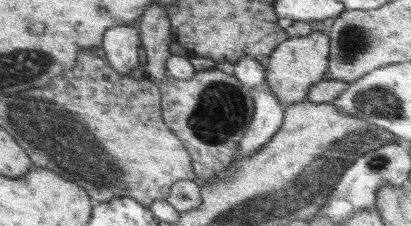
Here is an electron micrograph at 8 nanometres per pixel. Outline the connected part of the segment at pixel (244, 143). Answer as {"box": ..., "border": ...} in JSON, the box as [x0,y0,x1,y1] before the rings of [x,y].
{"box":[237,87,285,160],"border":[[[254,87],[256,95],[253,97],[256,103],[256,111],[253,113],[253,121],[249,124],[249,130],[245,138],[241,140],[241,150],[238,150],[237,160],[244,160],[248,156],[254,156],[258,150],[268,144],[268,141],[280,130],[285,114],[278,103],[278,96],[274,96],[272,90],[261,90]]]}

